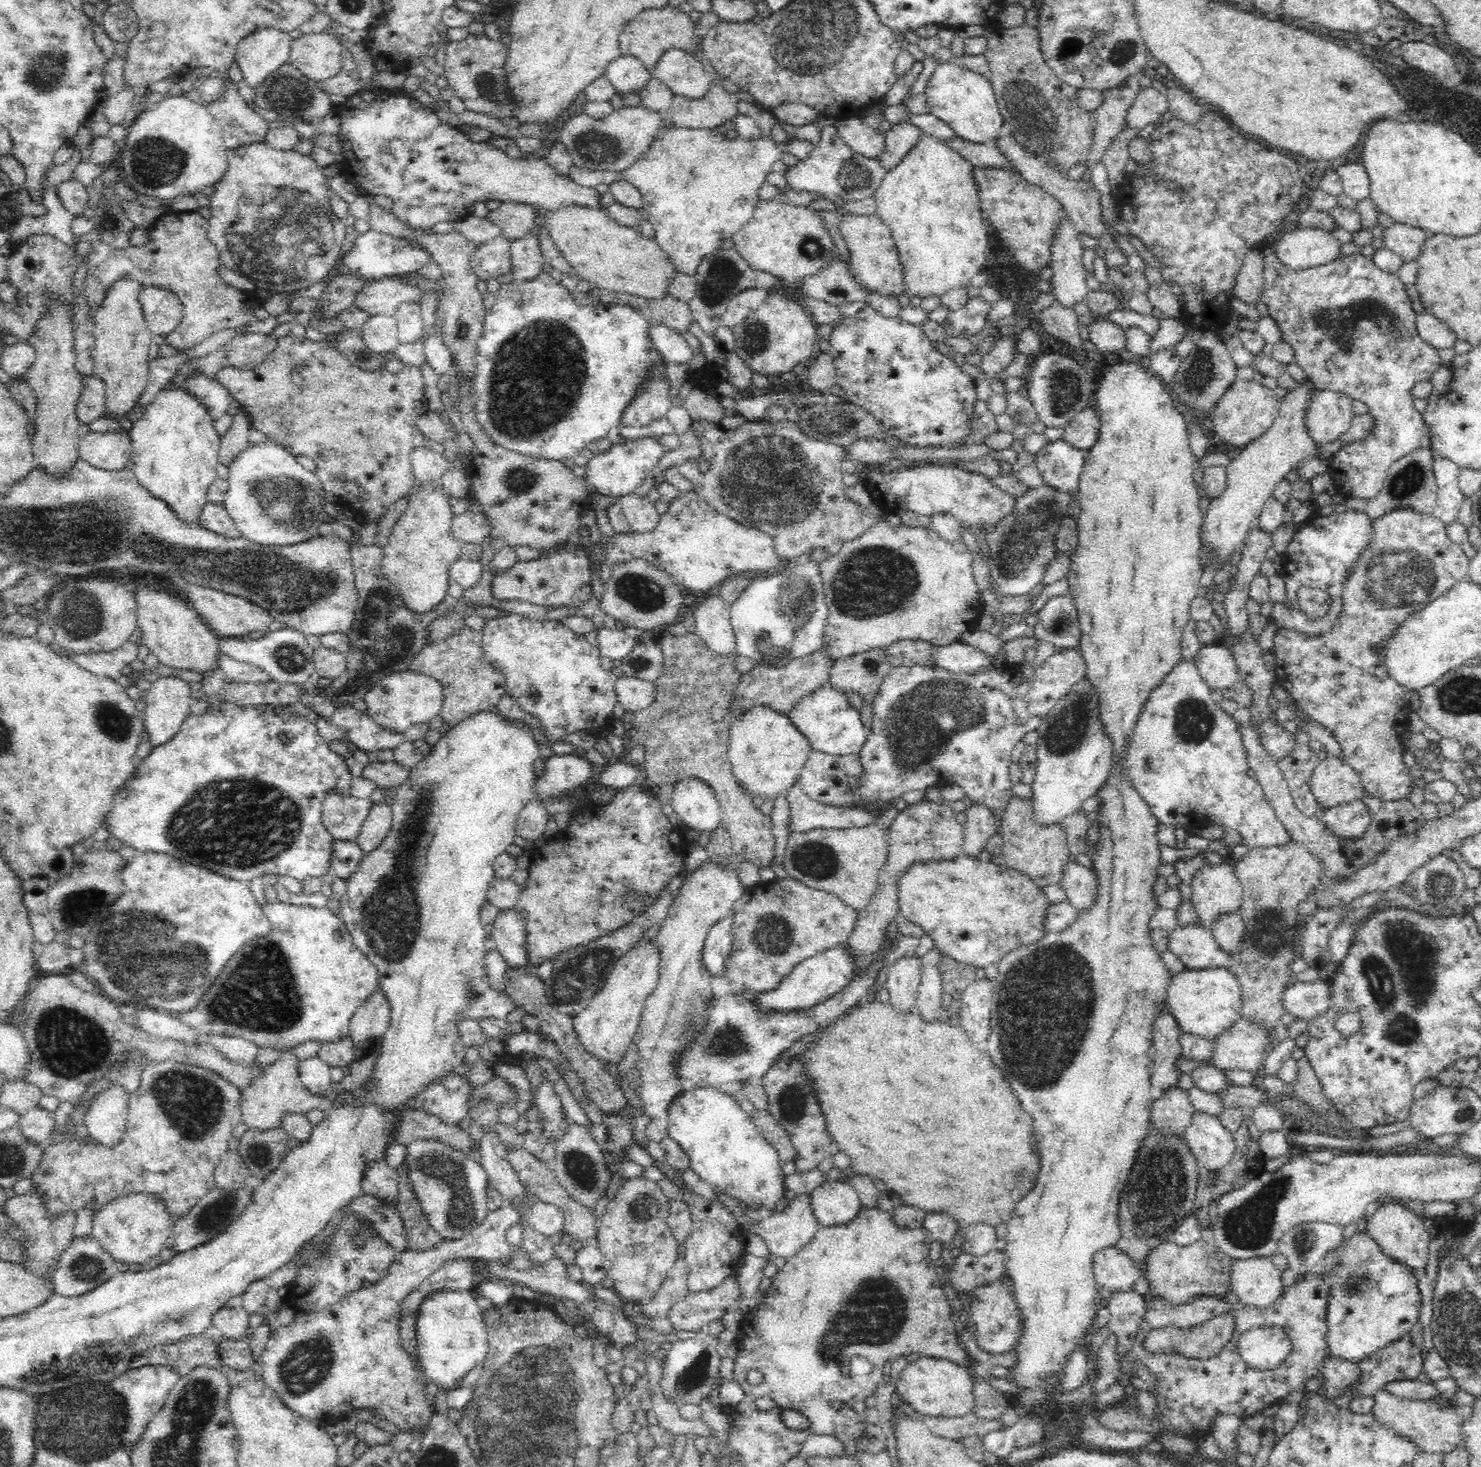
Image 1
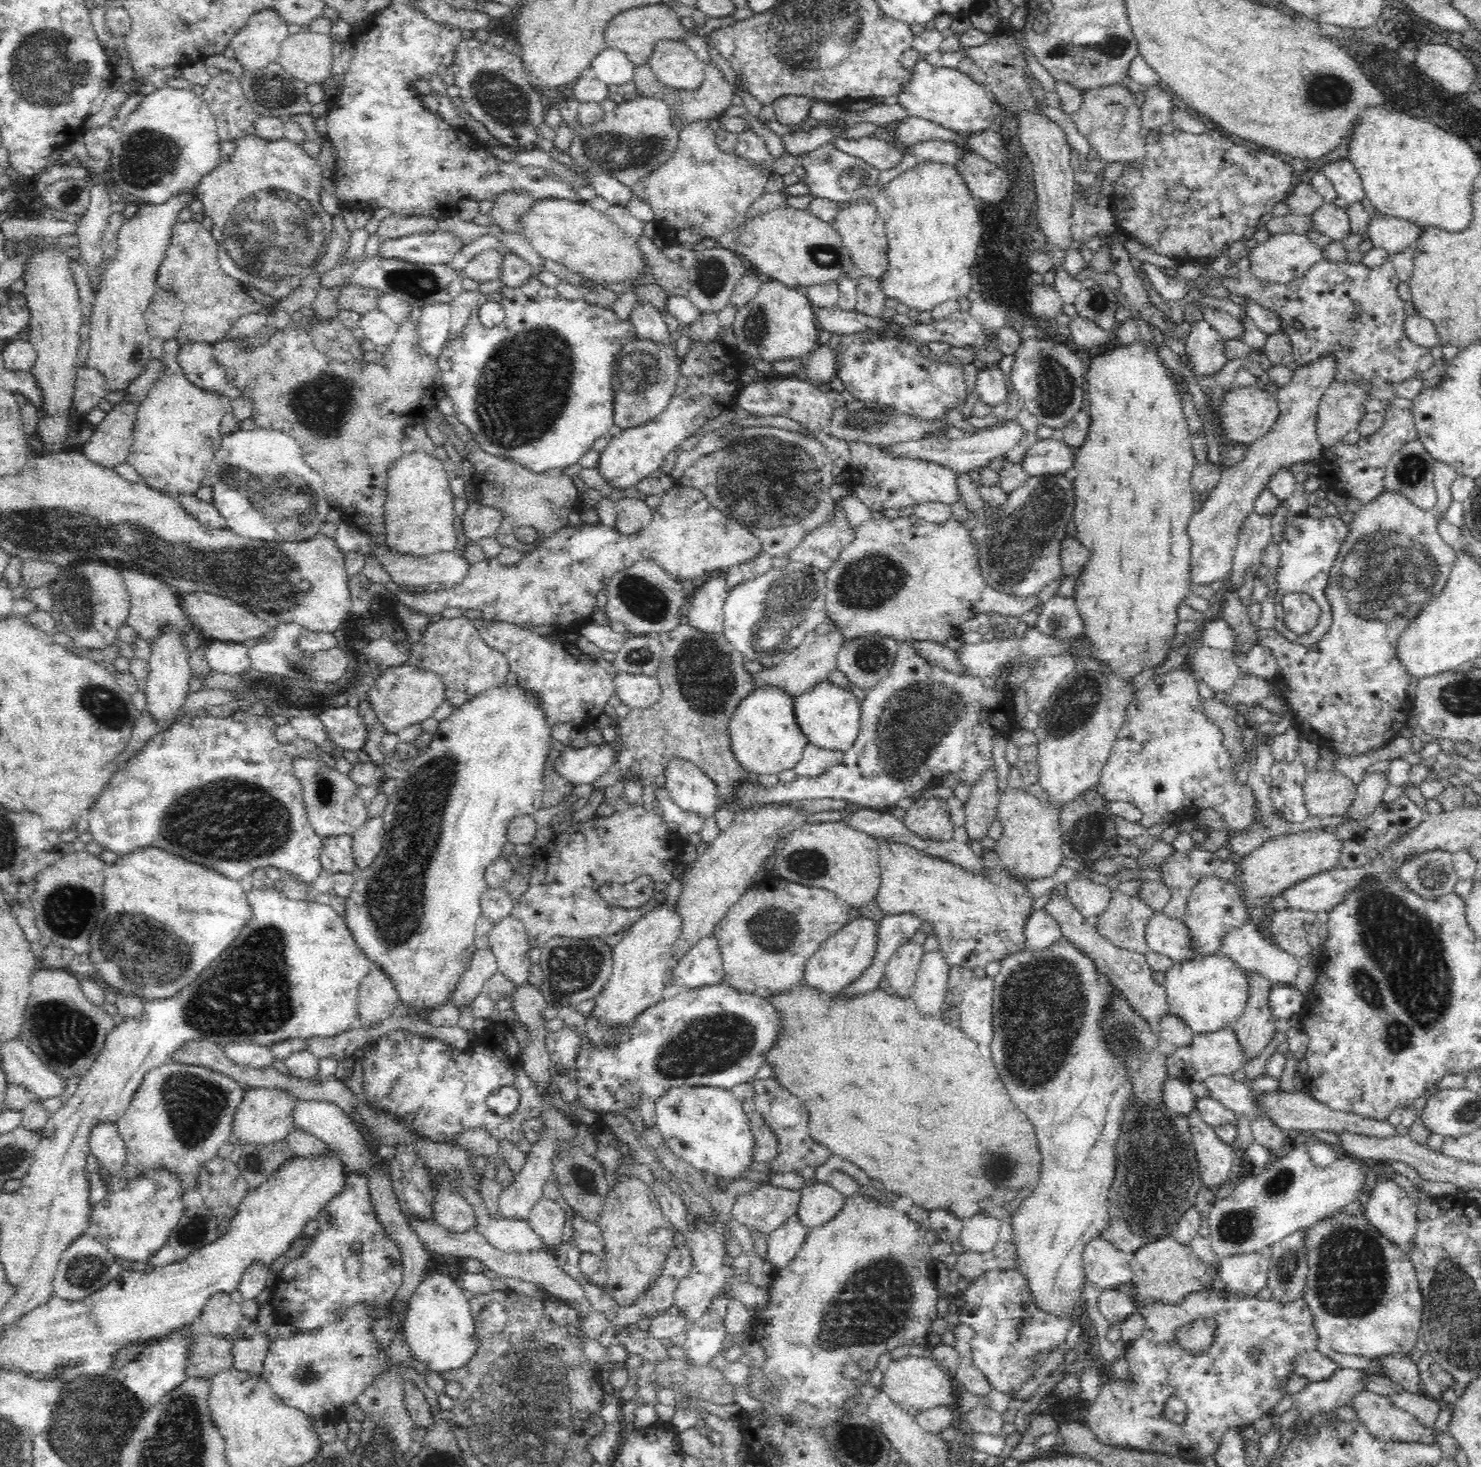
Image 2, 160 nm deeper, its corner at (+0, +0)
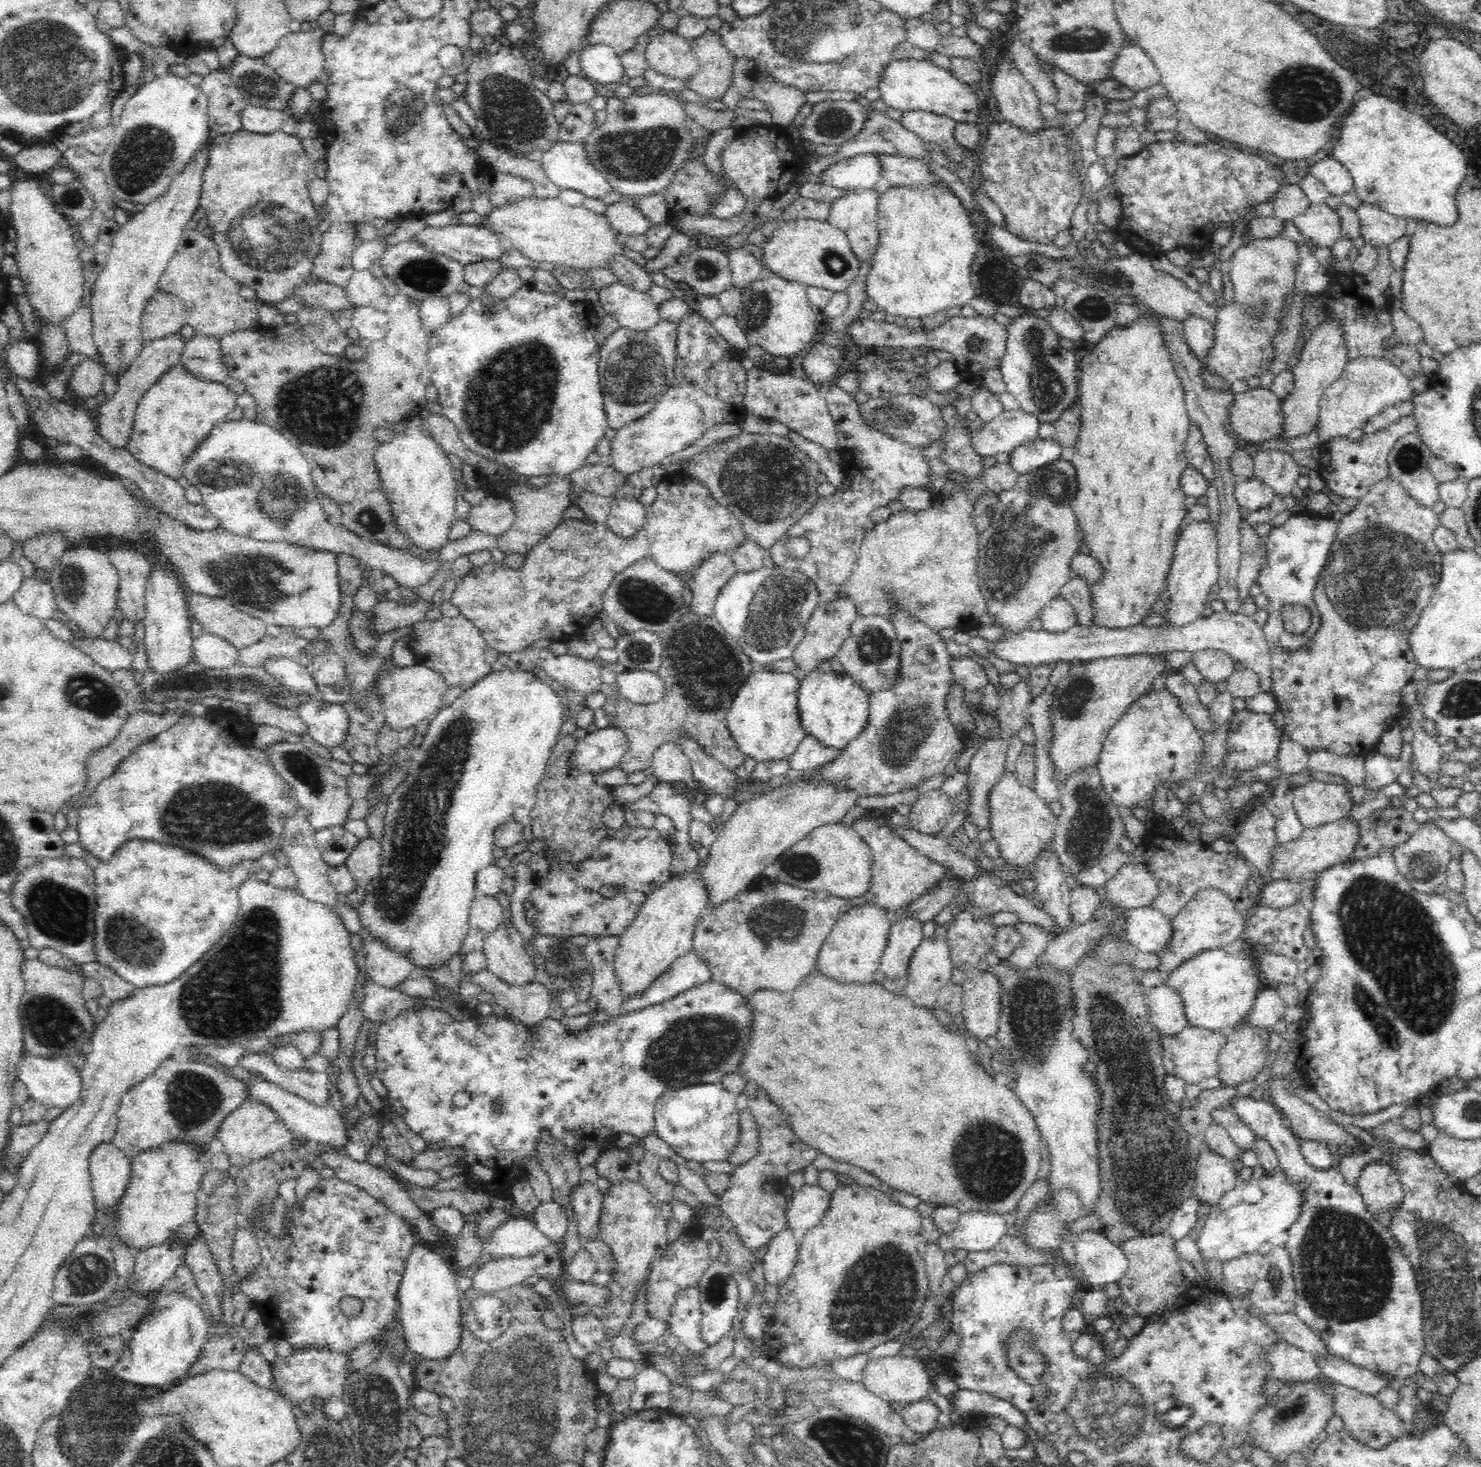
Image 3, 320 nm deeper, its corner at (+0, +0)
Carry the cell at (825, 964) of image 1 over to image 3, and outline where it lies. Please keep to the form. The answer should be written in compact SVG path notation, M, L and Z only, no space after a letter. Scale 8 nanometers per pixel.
M866 904L857 906L847 911L845 916L837 920L832 932L822 944L816 960L815 973L823 974L838 983L869 983L873 982L876 971L879 970L883 952L887 948L891 923L883 909L876 905Z

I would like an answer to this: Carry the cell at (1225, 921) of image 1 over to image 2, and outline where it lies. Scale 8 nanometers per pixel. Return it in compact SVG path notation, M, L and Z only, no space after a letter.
M1249 922L1228 930L1219 948L1219 954L1232 960L1245 972L1256 972L1266 976L1277 985L1294 985L1302 965L1294 955L1285 952L1268 941L1260 930L1256 929Z

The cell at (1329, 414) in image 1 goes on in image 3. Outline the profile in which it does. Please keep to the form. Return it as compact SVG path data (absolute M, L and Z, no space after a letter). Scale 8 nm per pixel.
M1366 356L1349 360L1342 376L1330 388L1326 388L1319 404L1318 444L1348 437L1354 430L1362 429L1366 421L1377 416L1385 408L1411 400L1415 395L1410 379L1386 359Z

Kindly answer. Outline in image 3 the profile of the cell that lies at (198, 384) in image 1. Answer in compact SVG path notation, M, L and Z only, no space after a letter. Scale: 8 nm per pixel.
M194 335L189 341L185 341L181 363L198 380L219 382L237 395L246 392L245 384L228 374L226 365L221 359L220 345L216 338Z

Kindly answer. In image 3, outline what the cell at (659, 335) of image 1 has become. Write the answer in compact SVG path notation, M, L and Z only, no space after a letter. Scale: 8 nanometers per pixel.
M620 282L598 289L601 306L624 328L646 331L662 321L658 303L646 292Z

